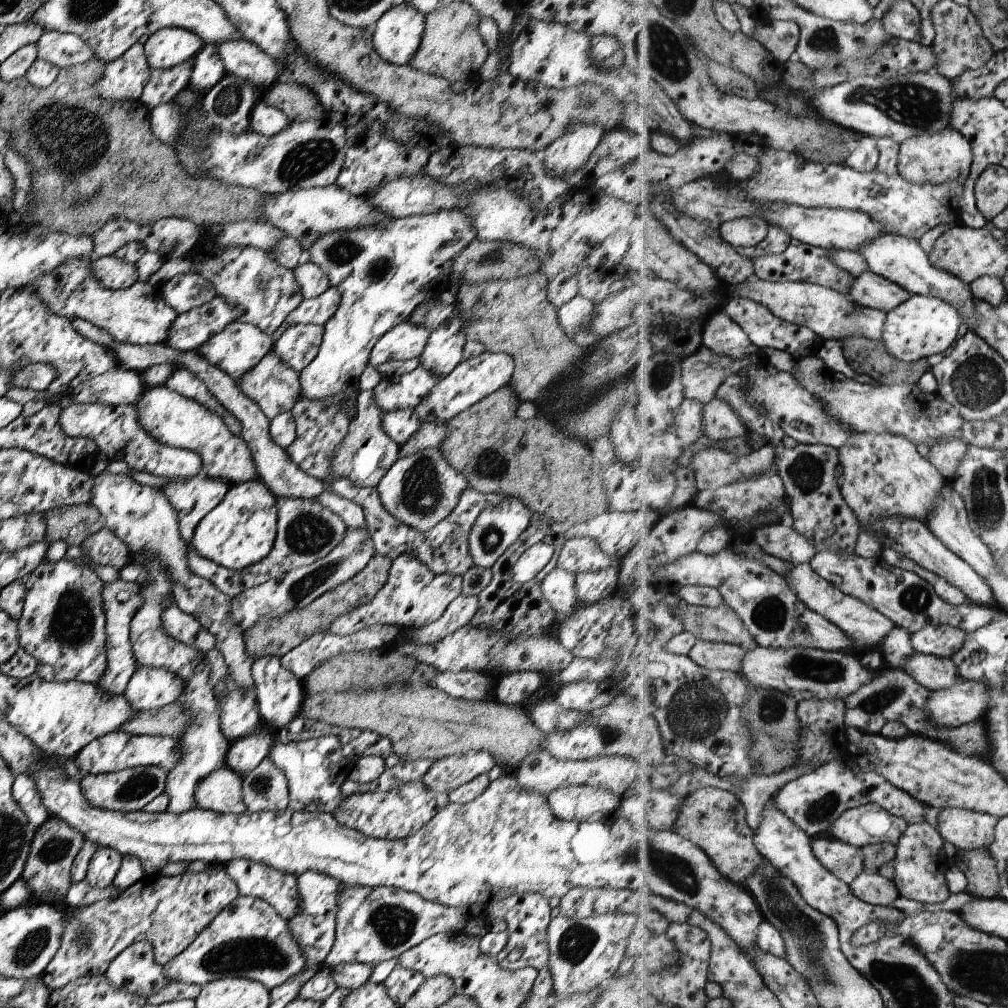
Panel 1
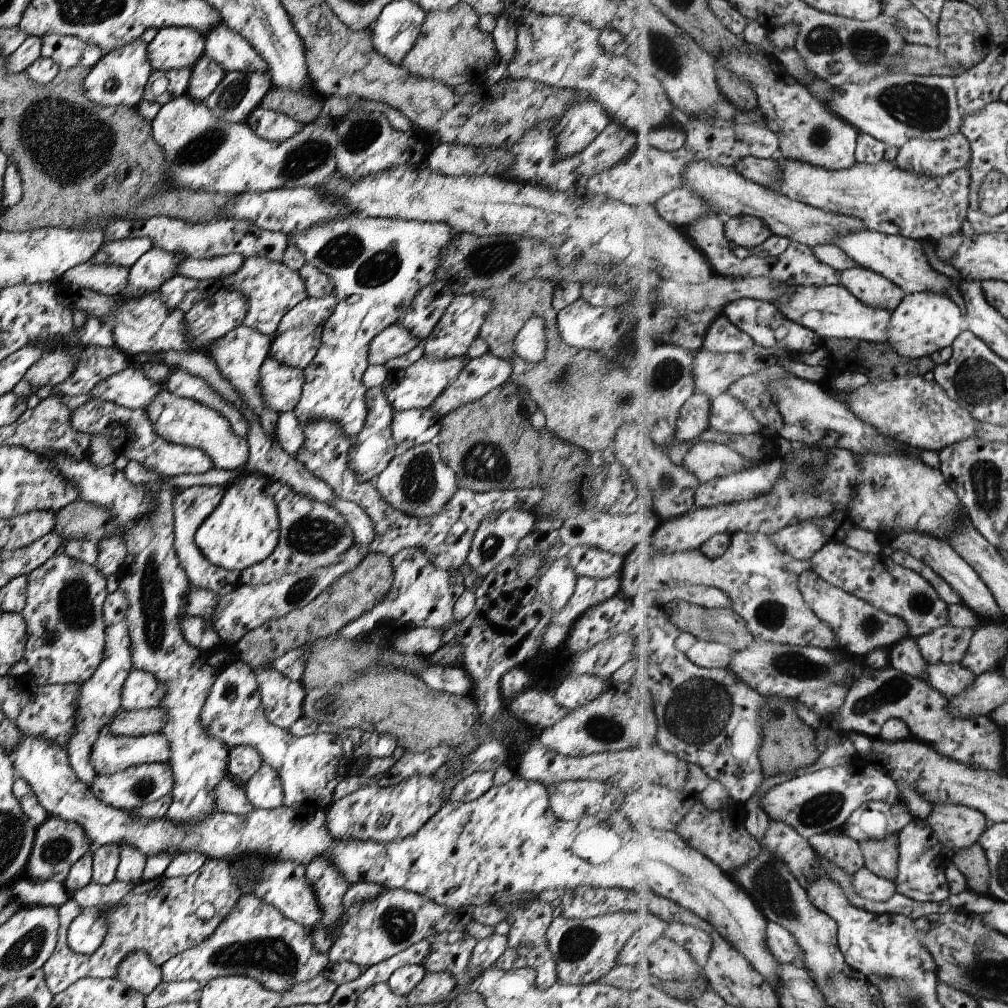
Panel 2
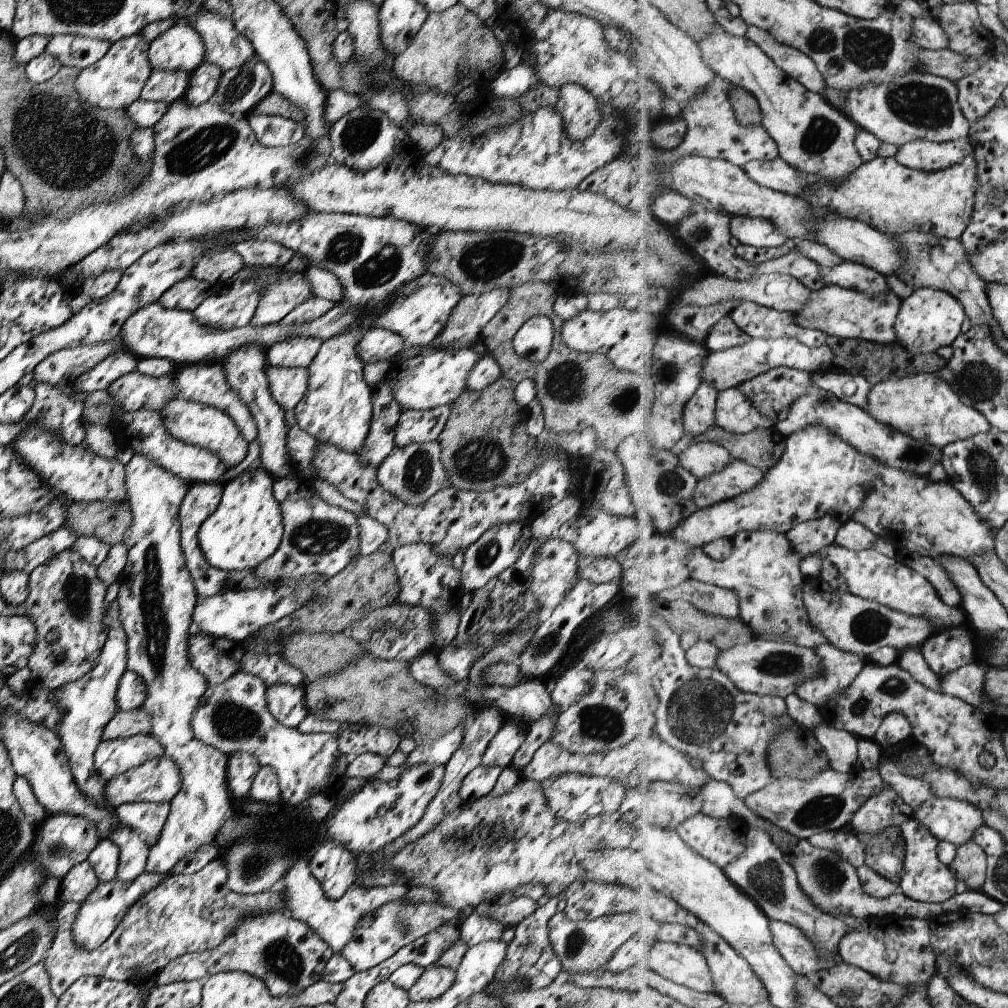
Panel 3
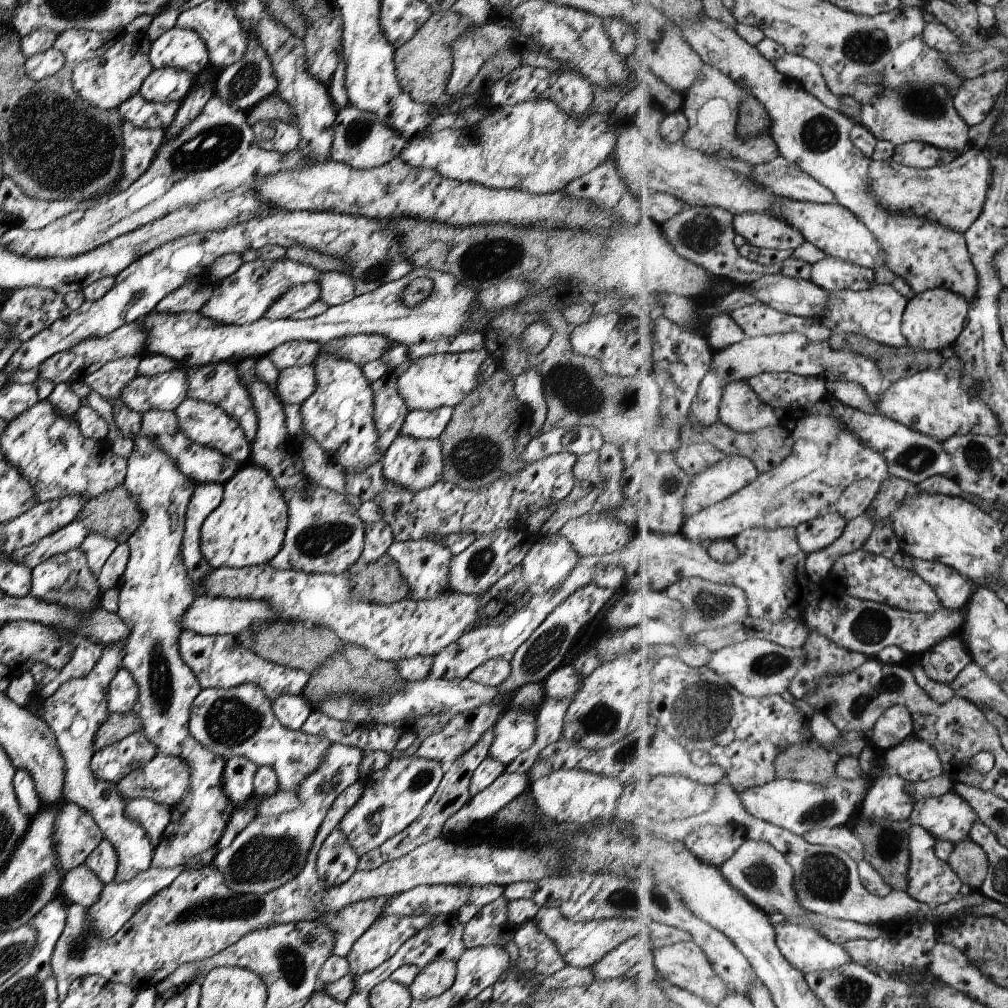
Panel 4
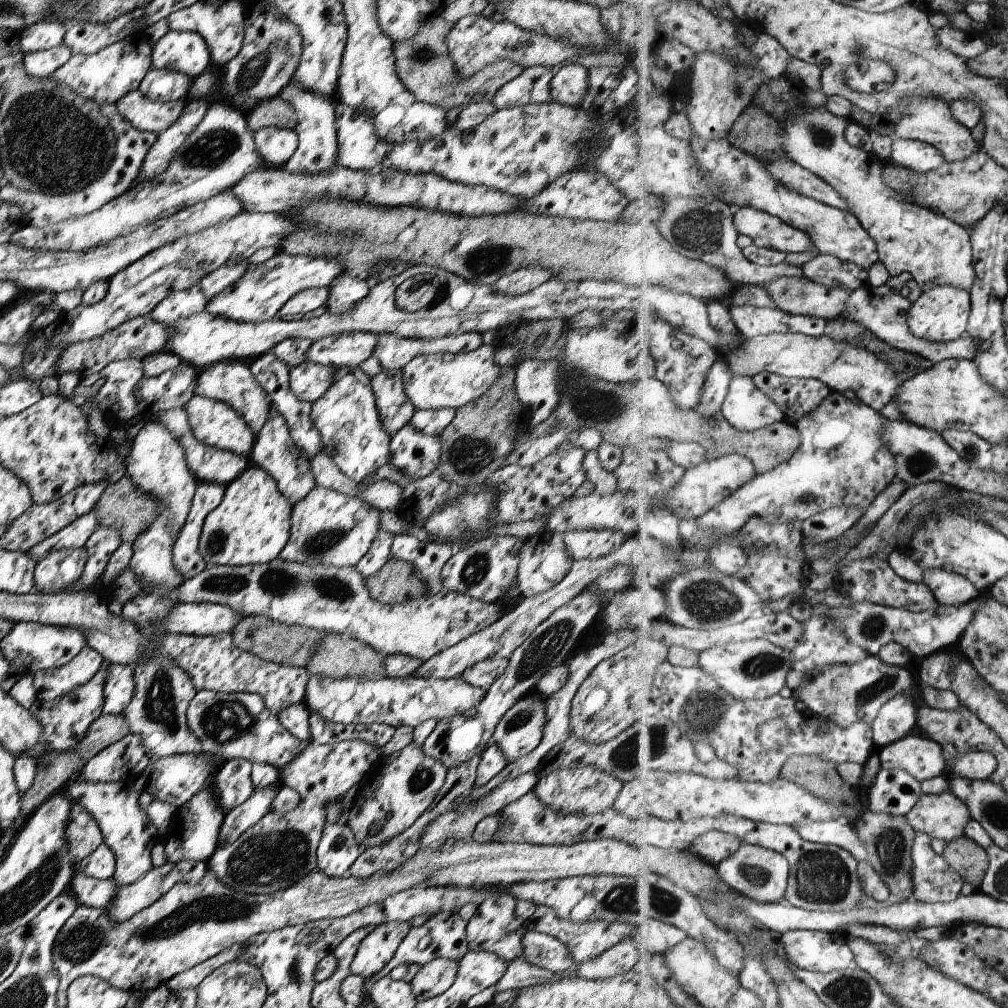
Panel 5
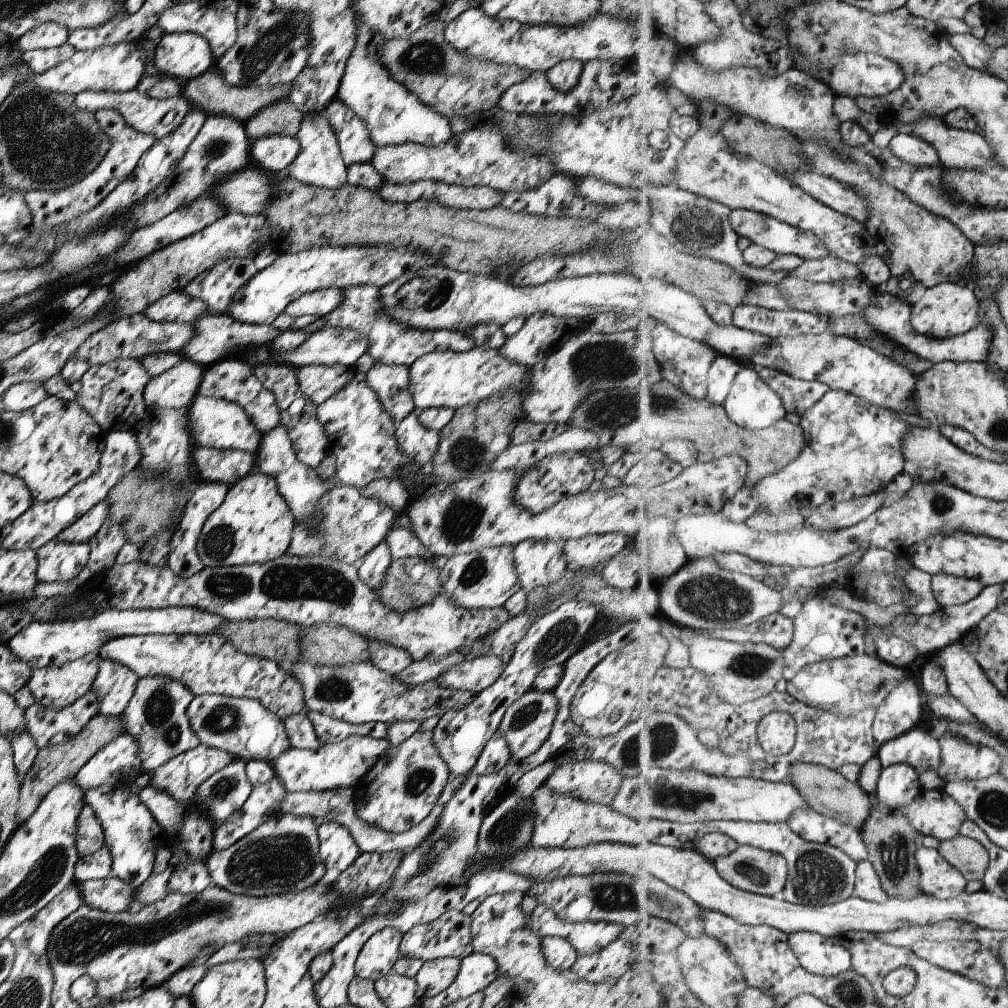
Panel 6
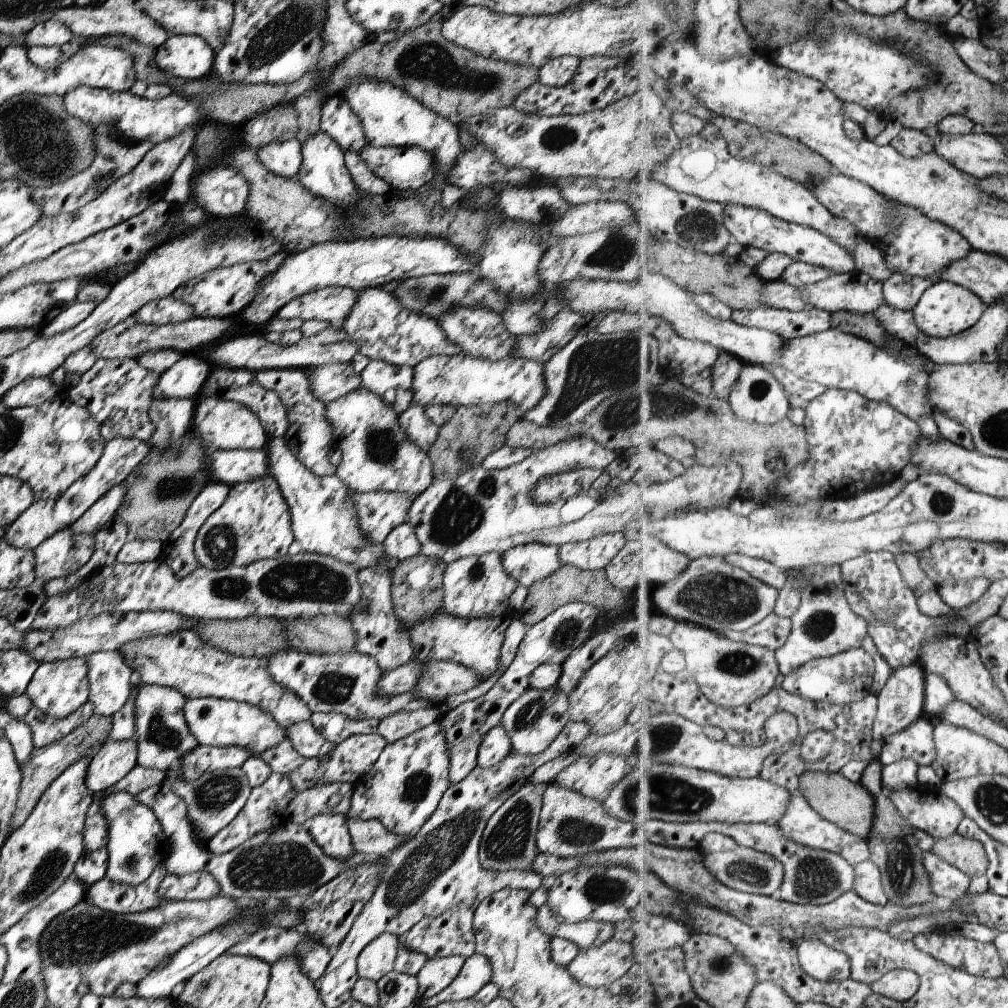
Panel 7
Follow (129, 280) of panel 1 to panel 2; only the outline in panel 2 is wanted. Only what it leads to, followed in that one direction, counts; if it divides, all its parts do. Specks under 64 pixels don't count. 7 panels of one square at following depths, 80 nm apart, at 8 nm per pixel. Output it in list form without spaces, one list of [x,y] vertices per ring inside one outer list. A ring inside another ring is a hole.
[[[89,261],[67,269],[60,277],[66,285],[87,288],[101,296],[114,296],[127,284],[127,268]]]

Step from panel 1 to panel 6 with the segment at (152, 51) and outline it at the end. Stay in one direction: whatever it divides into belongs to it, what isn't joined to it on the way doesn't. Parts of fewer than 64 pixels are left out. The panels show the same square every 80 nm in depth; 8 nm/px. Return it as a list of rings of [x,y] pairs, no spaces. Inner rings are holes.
[[[194,32],[165,33],[155,46],[153,66],[157,73],[186,81],[211,68],[214,56],[208,42]]]

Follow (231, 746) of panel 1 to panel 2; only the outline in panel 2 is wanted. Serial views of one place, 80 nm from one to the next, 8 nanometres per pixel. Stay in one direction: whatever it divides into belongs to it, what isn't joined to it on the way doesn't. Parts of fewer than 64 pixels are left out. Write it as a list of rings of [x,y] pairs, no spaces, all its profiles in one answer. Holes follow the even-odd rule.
[[[235,746],[235,748],[231,748],[231,750],[228,750],[226,760],[226,775],[229,775],[237,786],[243,786],[259,770],[262,763],[259,754],[251,746]]]

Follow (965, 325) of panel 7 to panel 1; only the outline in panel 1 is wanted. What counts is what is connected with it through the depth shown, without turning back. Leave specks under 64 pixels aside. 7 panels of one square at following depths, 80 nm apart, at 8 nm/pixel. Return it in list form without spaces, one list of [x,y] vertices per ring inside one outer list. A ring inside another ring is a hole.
[[[914,295],[888,313],[884,343],[889,354],[906,362],[917,362],[955,345],[964,328],[962,313],[950,301],[937,296]]]

